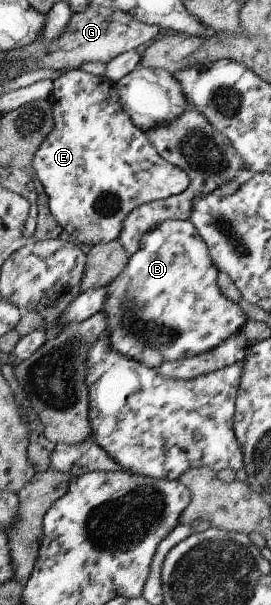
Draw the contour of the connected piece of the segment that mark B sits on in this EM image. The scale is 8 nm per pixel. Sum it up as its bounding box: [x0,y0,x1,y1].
[103,220,247,369]

